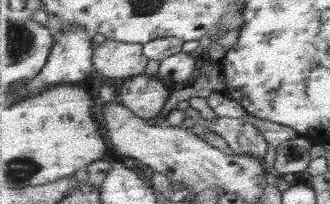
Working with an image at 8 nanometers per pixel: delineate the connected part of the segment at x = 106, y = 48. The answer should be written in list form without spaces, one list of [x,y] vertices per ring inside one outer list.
[[[105,39],[94,50],[94,69],[108,78],[128,78],[144,74],[148,59],[143,44]]]

